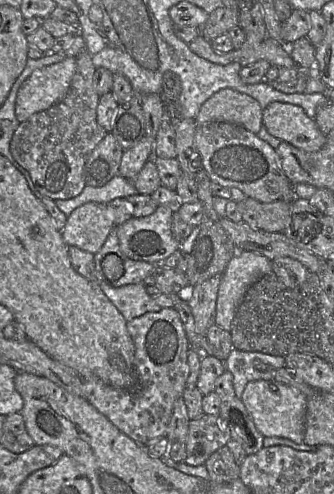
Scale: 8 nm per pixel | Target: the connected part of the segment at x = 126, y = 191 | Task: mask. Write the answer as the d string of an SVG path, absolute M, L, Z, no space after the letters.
M117 174L101 187L86 185L78 196L55 200L55 204L66 216L69 216L74 209L88 202L107 204L113 199L127 198L136 194L138 191L131 180Z

